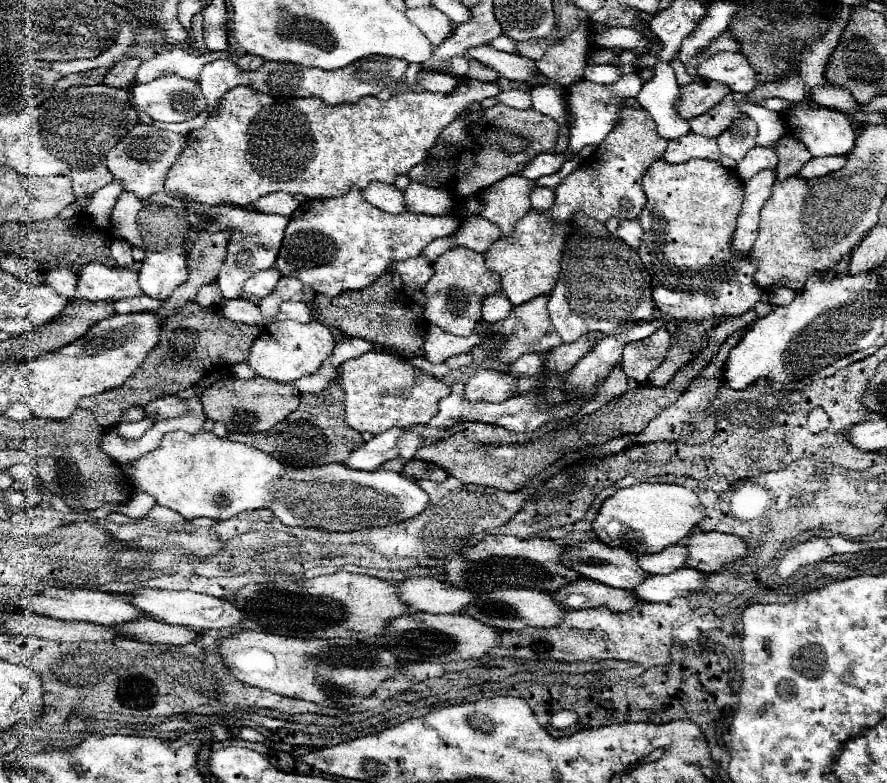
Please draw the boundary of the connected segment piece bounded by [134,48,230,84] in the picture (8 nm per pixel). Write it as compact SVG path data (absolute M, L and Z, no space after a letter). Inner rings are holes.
M176 48L164 54L158 54L152 60L146 60L140 64L138 74L136 74L136 82L134 84L144 84L144 82L152 82L158 76L164 74L180 74L184 78L190 80L198 80L200 78L200 68L212 60L220 60L220 58L230 58L228 52L206 52L206 54L190 54L188 50Z

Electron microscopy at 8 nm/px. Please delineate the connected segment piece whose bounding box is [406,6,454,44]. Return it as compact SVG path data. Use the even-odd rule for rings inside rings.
M408 8L406 18L424 32L426 38L434 38L434 44L440 44L448 36L452 36L454 22L448 16L438 16L438 10L428 8Z

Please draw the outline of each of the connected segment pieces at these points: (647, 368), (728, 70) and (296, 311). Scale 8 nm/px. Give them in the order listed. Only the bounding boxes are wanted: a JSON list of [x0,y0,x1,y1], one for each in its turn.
[[620,328,670,384],[698,52,756,92],[276,302,312,324]]

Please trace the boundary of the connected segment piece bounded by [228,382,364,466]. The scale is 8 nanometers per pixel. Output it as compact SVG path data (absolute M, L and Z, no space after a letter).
M334 382L326 394L302 394L300 406L288 414L282 422L276 424L274 430L264 434L228 434L230 440L246 442L248 446L268 450L268 454L276 456L284 464L292 466L310 466L310 464L330 464L330 462L344 462L352 448L364 444L362 434L354 428L348 428L344 422L344 390L340 382Z

